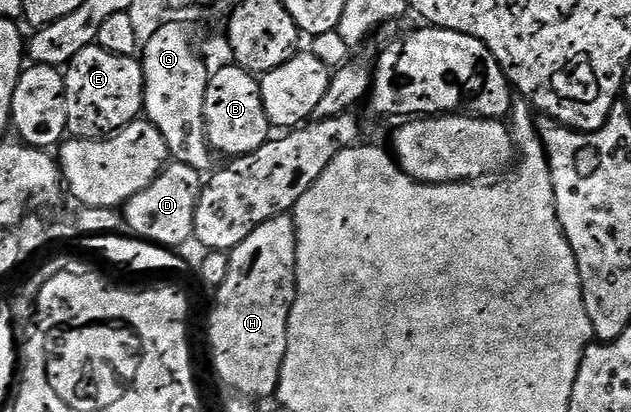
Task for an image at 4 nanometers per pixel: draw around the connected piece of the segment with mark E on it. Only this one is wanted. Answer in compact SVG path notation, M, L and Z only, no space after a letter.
M97 45L88 49L80 49L70 63L65 64L66 108L68 109L67 132L76 139L104 139L117 133L122 127L134 122L143 114L144 73L142 64L133 55L117 55L108 53L108 49Z

